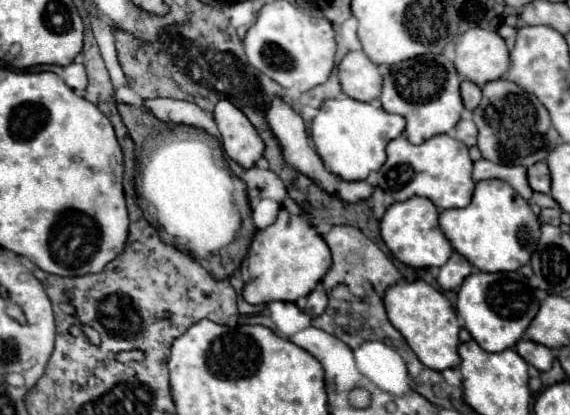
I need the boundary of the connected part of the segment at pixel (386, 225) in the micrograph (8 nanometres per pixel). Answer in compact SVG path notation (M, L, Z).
M412 196L404 202L394 202L380 220L380 236L394 254L394 258L412 268L440 268L448 260L448 254L452 254L450 242L438 228L438 208L422 196Z

